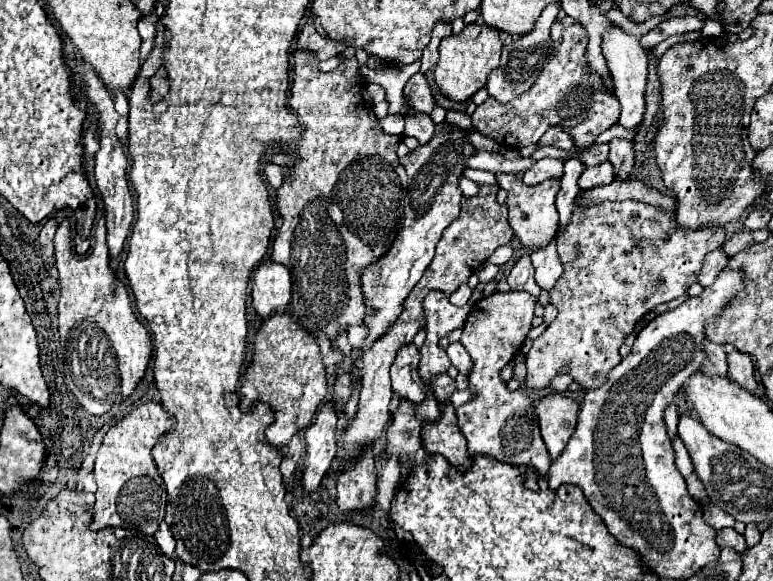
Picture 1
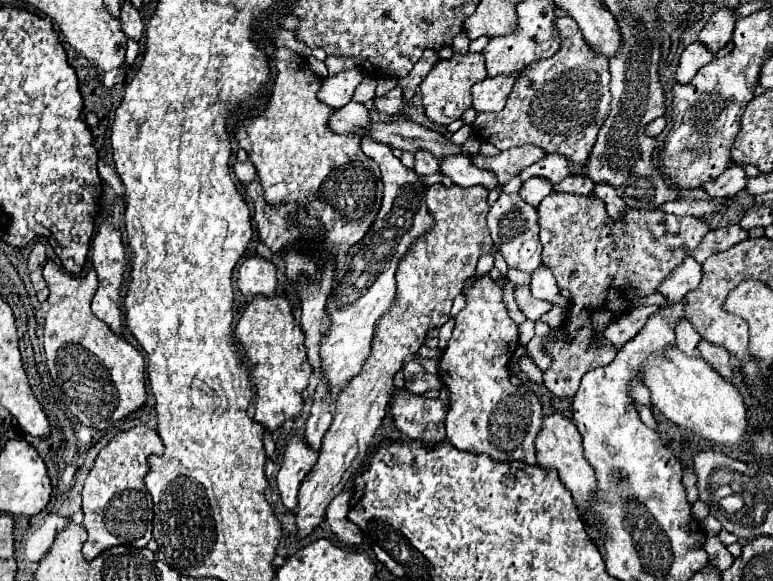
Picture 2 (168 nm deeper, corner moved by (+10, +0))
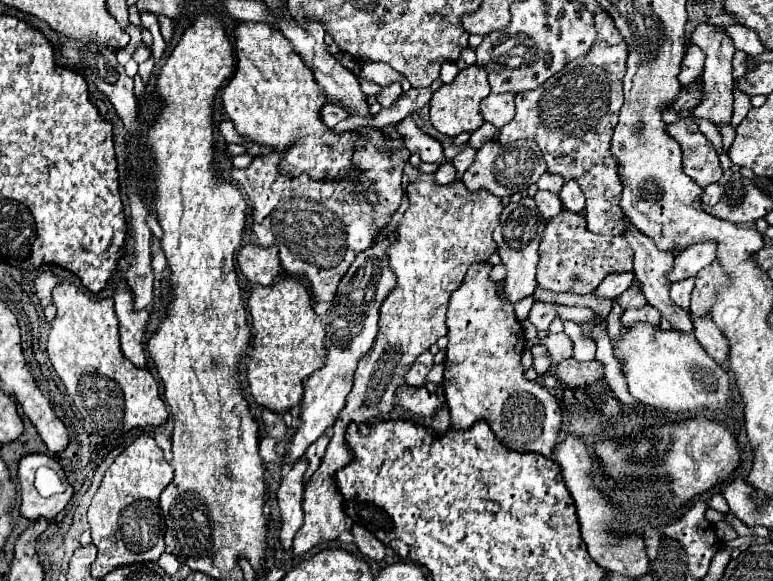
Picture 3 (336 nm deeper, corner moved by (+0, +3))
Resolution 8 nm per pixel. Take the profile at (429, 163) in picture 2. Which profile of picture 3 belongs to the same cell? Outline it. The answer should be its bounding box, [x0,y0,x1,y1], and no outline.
[435,163,457,185]

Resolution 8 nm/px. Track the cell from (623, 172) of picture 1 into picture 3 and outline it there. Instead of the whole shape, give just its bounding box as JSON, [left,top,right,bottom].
[623,227,693,333]

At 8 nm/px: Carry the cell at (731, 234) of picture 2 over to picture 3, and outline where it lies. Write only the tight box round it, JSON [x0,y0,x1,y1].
[667,241,715,281]

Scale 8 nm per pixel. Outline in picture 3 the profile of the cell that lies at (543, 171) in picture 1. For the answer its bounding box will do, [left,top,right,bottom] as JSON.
[535,191,563,221]

